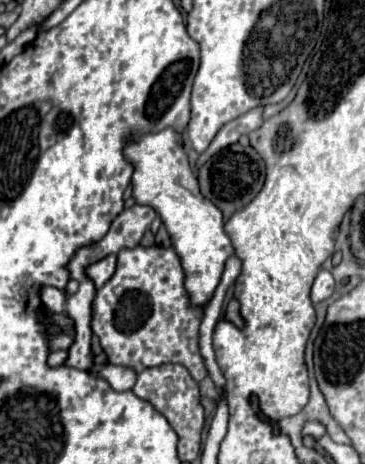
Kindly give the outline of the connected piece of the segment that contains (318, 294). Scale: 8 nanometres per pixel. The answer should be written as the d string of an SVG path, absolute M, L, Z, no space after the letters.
M321 270L313 282L313 288L311 288L310 298L313 300L313 304L317 302L323 302L327 300L335 290L335 280L331 276L331 272L327 270Z

